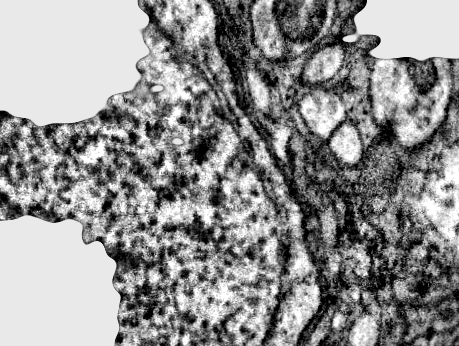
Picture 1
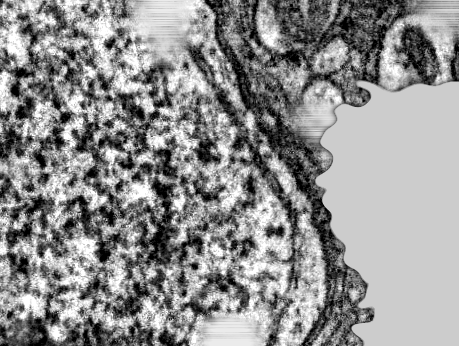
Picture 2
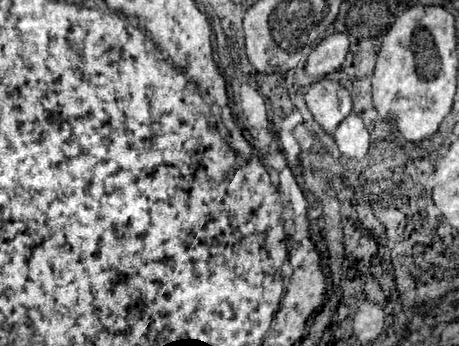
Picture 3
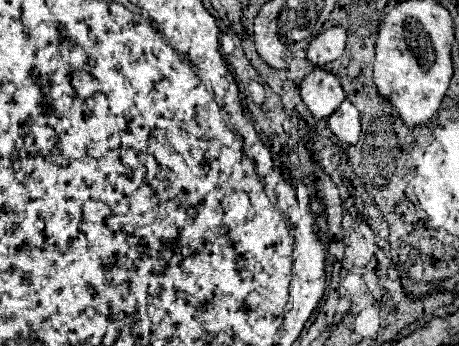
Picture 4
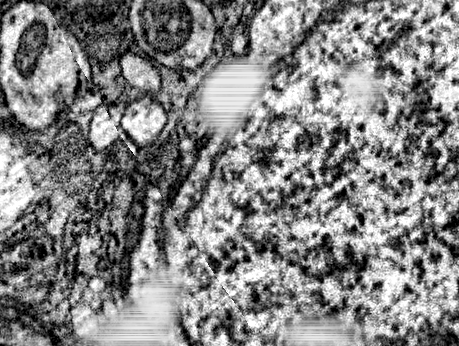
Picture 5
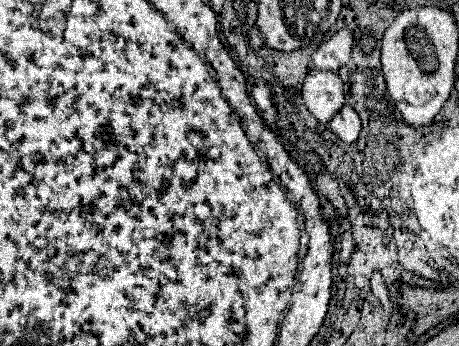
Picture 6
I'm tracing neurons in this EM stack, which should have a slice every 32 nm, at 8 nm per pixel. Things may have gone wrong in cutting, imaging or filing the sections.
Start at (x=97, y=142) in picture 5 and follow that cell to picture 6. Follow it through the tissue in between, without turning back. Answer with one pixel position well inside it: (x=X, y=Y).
(x=347, y=125)

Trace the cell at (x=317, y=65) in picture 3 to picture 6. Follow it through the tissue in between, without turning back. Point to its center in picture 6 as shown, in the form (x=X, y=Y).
(x=335, y=53)

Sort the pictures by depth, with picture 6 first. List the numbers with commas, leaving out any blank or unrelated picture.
6, 2, 4, 5, 1, 3

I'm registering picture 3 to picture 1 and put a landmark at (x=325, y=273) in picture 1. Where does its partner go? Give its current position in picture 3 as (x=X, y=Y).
(x=332, y=261)

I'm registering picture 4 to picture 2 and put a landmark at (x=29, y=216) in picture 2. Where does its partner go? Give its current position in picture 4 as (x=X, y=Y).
(x=30, y=229)

